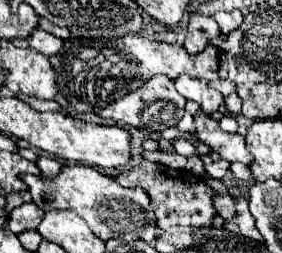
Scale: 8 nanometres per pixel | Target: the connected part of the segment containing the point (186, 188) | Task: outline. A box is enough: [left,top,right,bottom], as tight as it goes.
[116,160,218,232]

